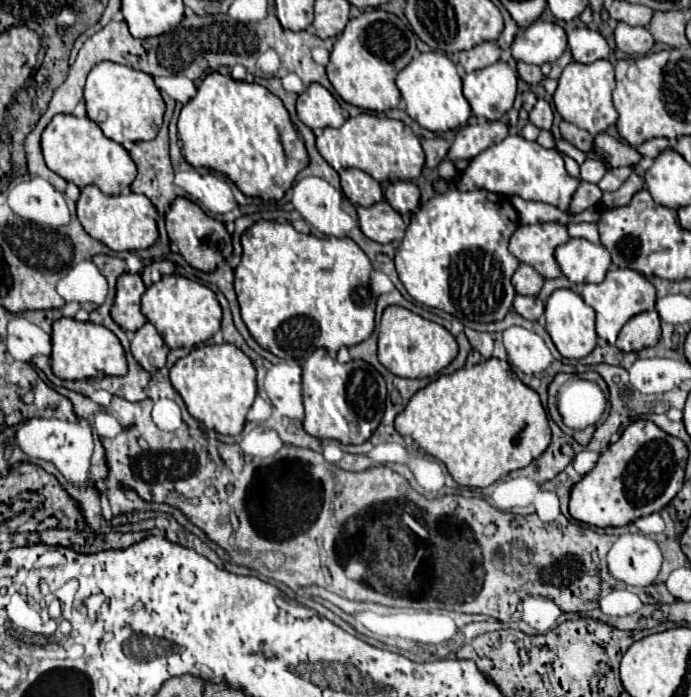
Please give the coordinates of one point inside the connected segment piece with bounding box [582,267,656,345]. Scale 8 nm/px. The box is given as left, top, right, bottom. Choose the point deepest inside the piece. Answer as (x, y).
(624, 293)

